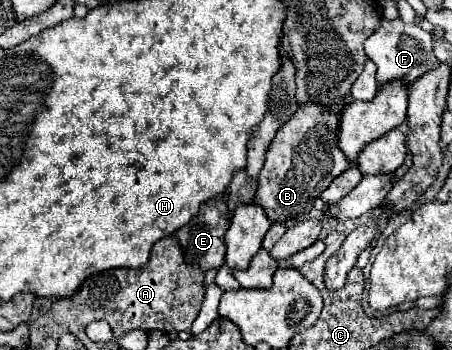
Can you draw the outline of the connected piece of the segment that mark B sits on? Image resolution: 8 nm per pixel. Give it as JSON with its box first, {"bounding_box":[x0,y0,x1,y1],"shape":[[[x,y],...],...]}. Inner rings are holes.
{"bounding_box":[254,104,350,222],"shape":[[[306,104],[276,132],[264,168],[258,176],[258,190],[254,204],[262,206],[268,220],[288,222],[302,220],[314,208],[314,200],[330,186],[330,182],[350,168],[346,156],[338,148],[338,114],[342,108],[324,110],[318,104]]]}

